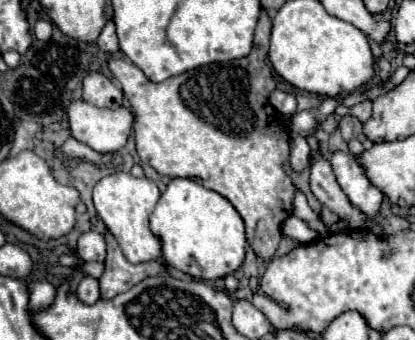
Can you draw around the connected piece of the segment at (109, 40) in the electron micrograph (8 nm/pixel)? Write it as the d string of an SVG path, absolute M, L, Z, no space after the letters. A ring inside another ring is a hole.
M108 21L104 31L98 37L98 47L106 53L116 53L118 51L118 37L116 37L116 25L114 21Z

